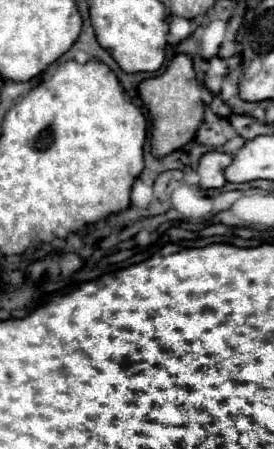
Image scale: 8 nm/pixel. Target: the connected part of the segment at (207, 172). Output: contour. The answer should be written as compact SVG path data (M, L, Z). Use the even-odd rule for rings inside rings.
M211 150L203 154L199 160L199 168L197 168L197 174L201 176L199 186L201 188L223 188L227 182L223 172L229 164L231 164L231 156L225 152Z

